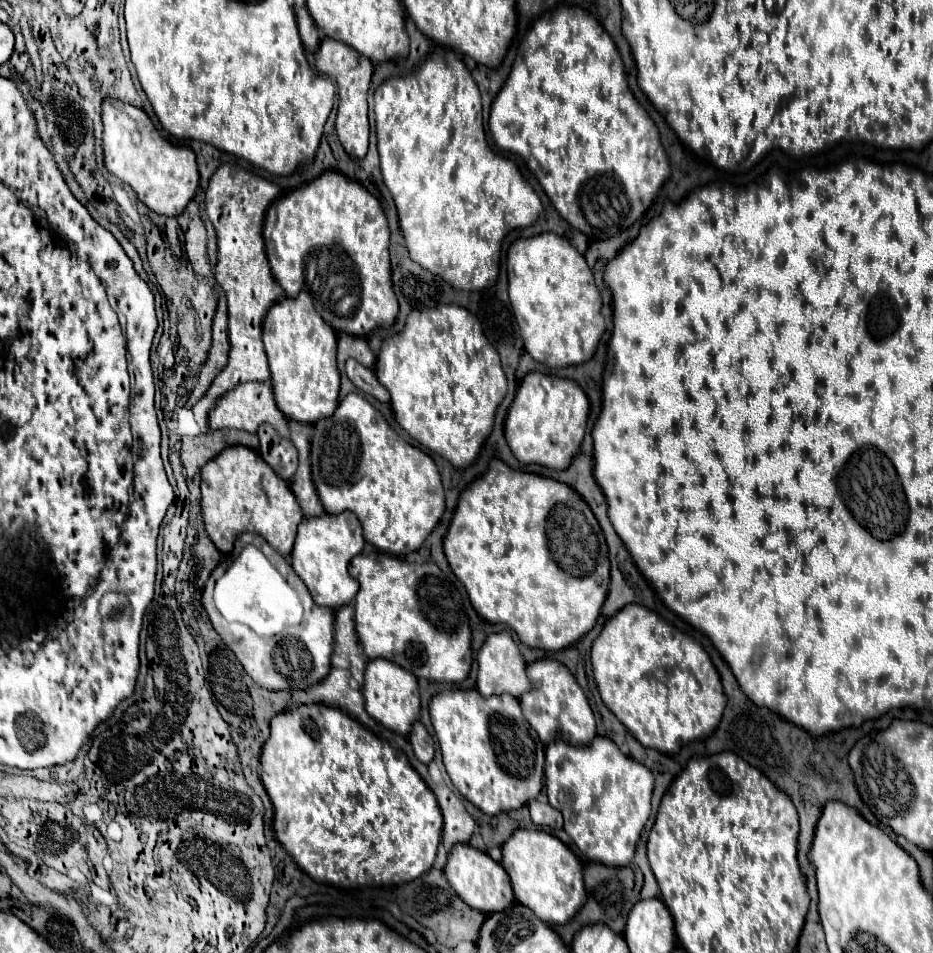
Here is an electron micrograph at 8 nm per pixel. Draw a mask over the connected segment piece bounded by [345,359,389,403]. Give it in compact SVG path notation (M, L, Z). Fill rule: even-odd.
M351 359L351 361L345 363L345 371L347 371L347 377L355 383L355 387L359 387L361 391L373 395L375 399L379 399L383 403L389 401L387 389L377 381L377 377L371 369L367 369L365 365L359 365L359 361Z

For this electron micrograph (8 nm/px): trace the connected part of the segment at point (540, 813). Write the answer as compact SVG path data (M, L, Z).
M531 801L529 803L529 811L531 811L531 821L535 825L547 825L551 829L563 829L561 813L555 807L551 807L549 803Z

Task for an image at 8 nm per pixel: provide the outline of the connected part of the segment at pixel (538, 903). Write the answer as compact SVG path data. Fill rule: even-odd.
M517 829L501 847L505 871L511 877L513 893L519 903L529 907L541 921L549 925L567 923L583 905L583 871L575 853L557 837L545 831Z

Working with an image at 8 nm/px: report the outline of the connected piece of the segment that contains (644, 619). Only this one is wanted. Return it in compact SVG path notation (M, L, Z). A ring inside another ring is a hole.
M625 605L605 623L601 635L593 641L591 663L603 703L645 747L667 755L679 753L679 745L711 735L721 721L727 699L709 655L691 637L679 633L679 629L643 605Z

